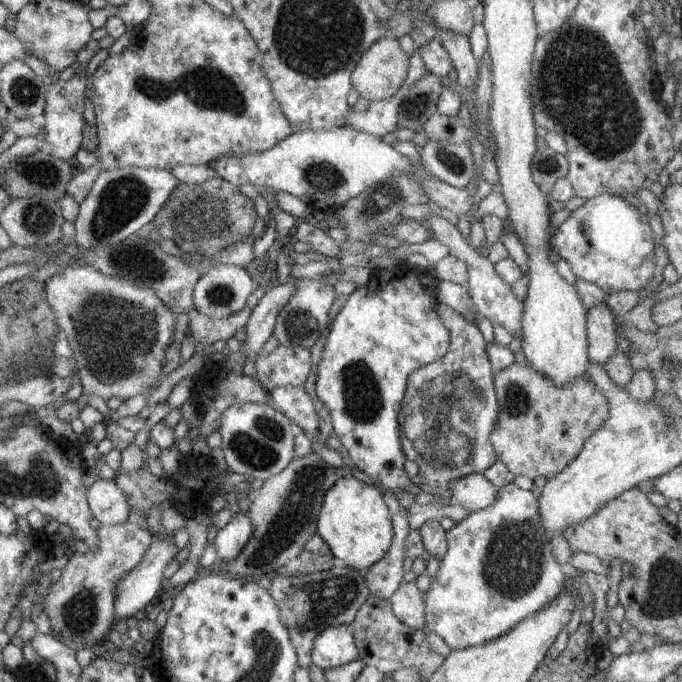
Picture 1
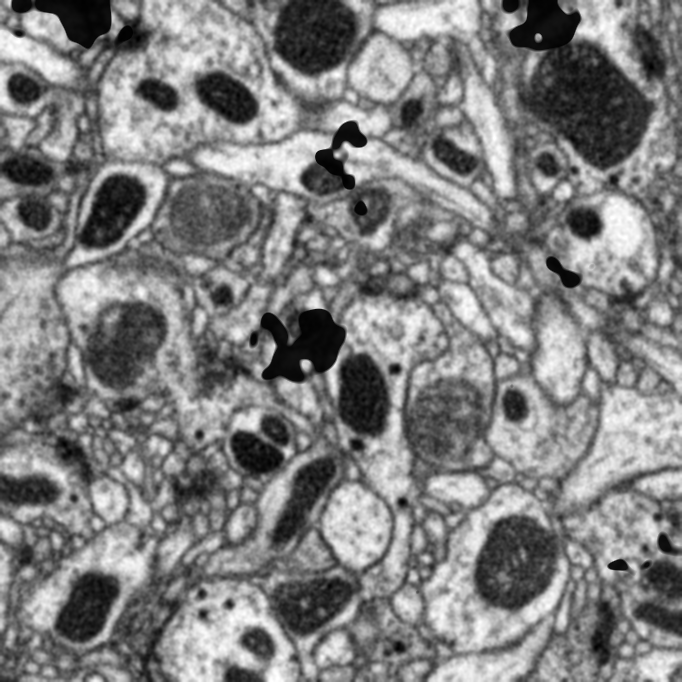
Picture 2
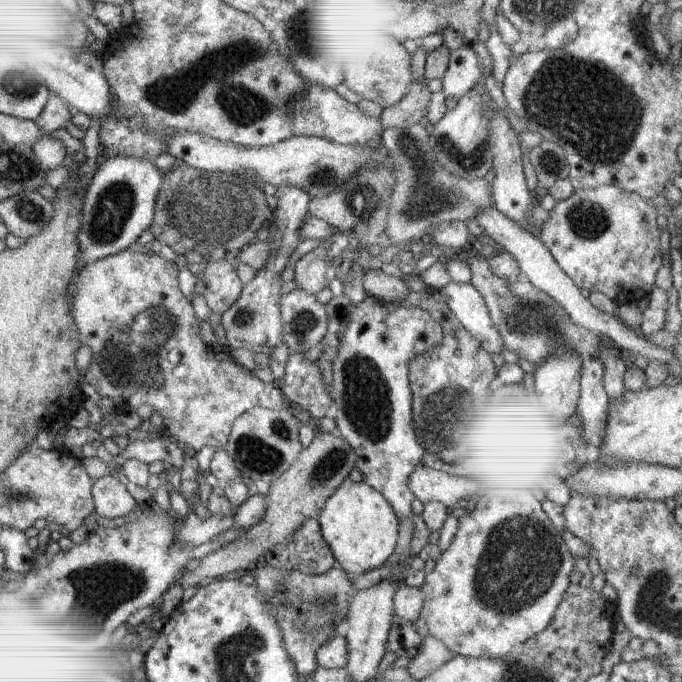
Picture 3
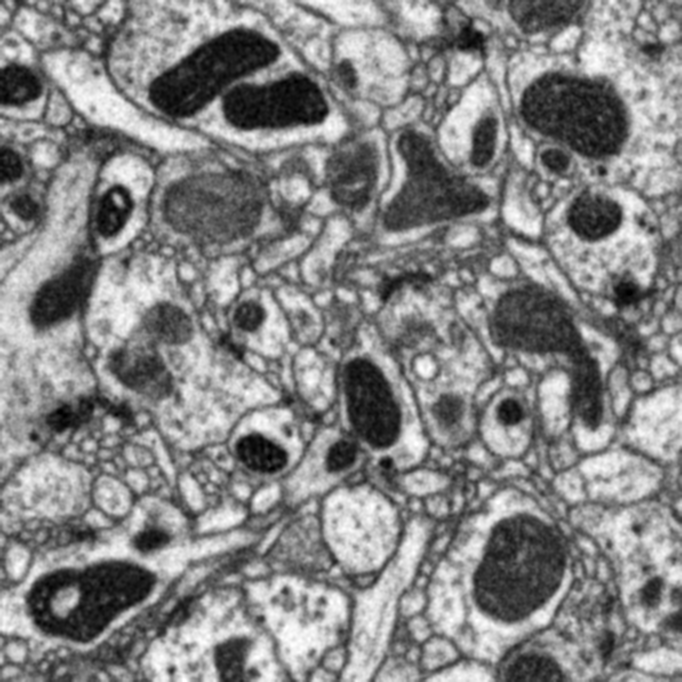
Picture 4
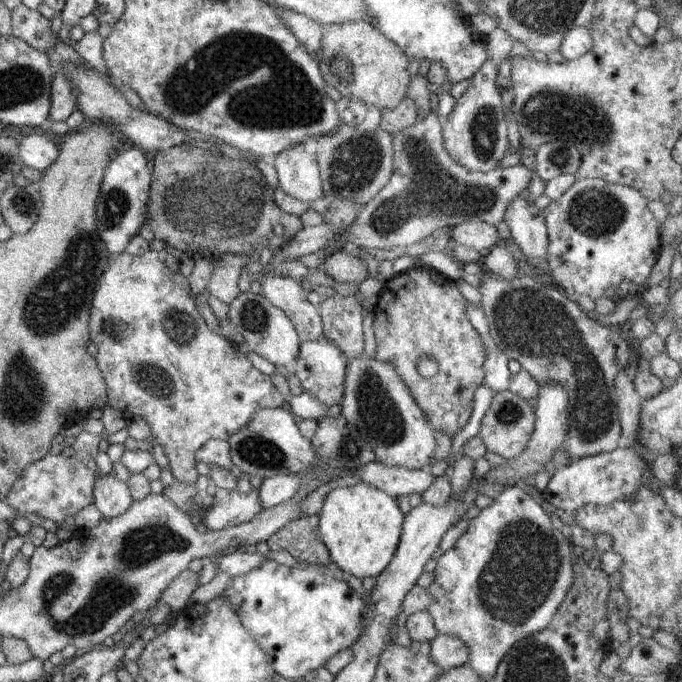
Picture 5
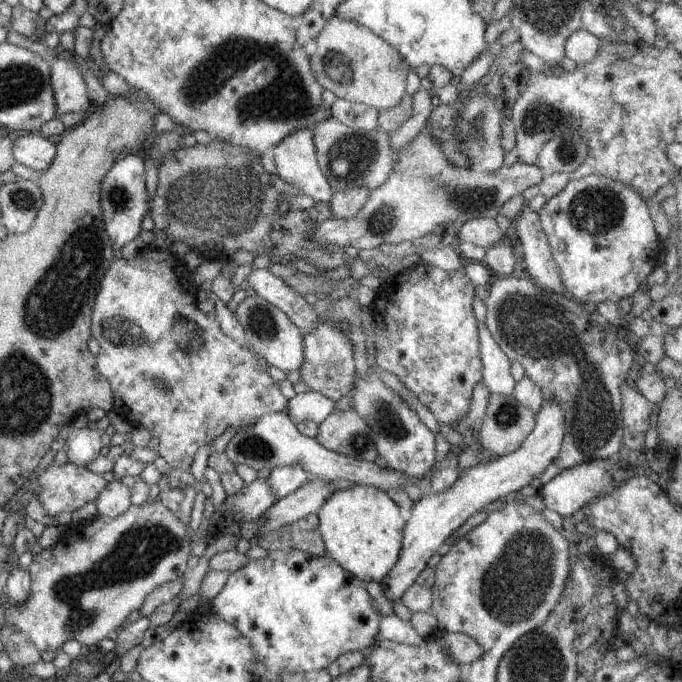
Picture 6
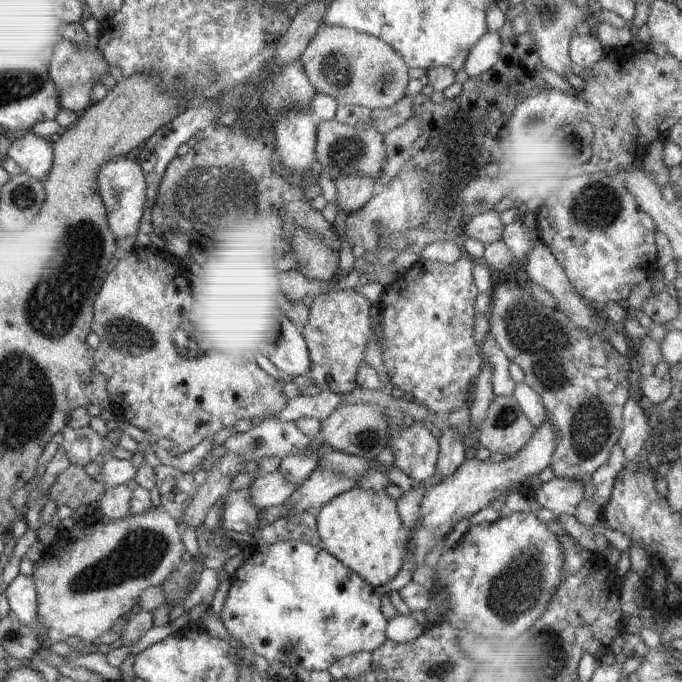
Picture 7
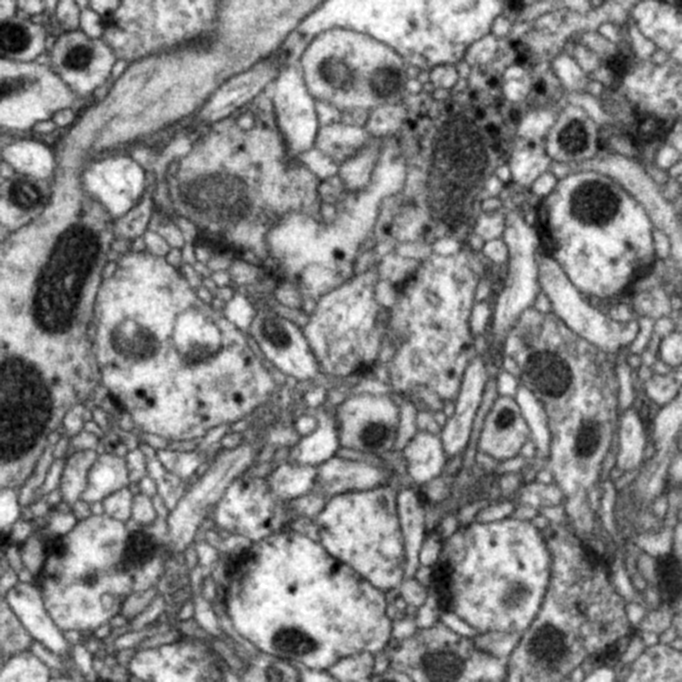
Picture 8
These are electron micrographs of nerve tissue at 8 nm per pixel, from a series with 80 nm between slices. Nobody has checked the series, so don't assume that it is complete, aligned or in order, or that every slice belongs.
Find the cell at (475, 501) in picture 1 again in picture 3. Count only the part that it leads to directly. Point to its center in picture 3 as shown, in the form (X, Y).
(428, 484)

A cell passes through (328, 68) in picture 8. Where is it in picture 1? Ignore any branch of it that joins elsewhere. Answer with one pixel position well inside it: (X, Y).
(383, 69)

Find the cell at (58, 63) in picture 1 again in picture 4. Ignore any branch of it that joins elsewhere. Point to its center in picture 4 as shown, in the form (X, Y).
(45, 32)

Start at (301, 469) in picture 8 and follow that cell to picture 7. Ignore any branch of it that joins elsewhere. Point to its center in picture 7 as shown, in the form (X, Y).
(269, 491)

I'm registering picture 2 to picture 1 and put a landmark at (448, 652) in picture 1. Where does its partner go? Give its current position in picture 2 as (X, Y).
(448, 652)

